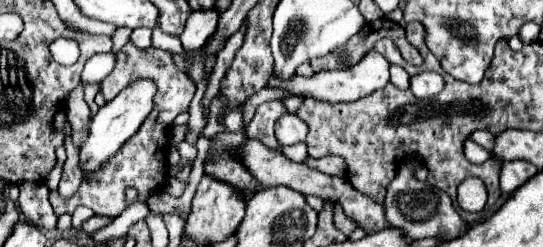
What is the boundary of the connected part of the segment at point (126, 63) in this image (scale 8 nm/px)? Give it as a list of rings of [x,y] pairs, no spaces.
[[[128,42],[118,52],[118,64],[116,64],[114,72],[108,78],[102,80],[100,90],[102,90],[106,100],[112,100],[130,82],[144,80],[144,78],[150,78],[156,84],[156,96],[154,96],[154,108],[152,108],[150,116],[144,120],[144,124],[140,126],[140,132],[136,136],[132,136],[132,140],[128,140],[128,144],[124,144],[124,148],[118,152],[118,156],[114,156],[108,162],[108,168],[104,168],[104,172],[96,172],[96,174],[84,178],[84,182],[82,182],[82,186],[80,186],[80,190],[76,192],[74,198],[70,198],[70,200],[62,198],[58,192],[52,190],[50,192],[50,204],[52,204],[56,216],[72,214],[78,206],[88,206],[98,216],[116,218],[128,208],[128,202],[126,202],[126,196],[124,196],[126,186],[134,186],[138,190],[136,202],[146,202],[154,192],[162,190],[162,186],[166,184],[166,178],[168,178],[166,130],[172,126],[172,122],[178,114],[188,112],[188,106],[190,106],[194,92],[196,92],[196,84],[174,66],[172,56],[168,52],[156,50],[156,48],[140,50],[132,42]]]

